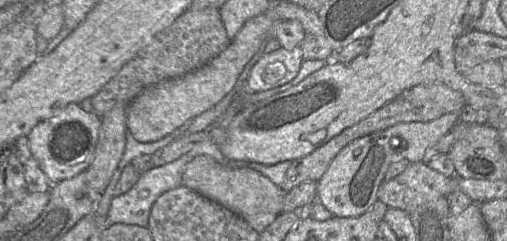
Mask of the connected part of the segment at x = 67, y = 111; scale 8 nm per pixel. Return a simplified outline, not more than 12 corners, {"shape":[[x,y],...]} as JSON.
{"shape":[[71,103],[32,128],[50,184],[94,157],[101,117]]}

